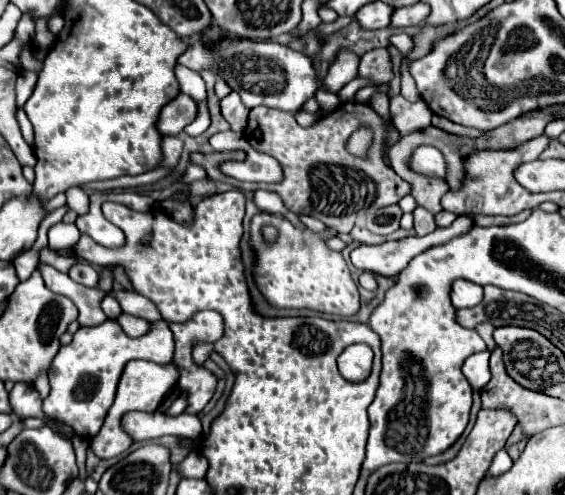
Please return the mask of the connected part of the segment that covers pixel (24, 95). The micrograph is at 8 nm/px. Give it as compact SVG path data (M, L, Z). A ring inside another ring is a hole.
M22 71L20 75L18 75L18 83L16 83L16 93L18 93L18 105L22 107L28 99L30 99L30 95L32 95L32 91L34 91L34 85L36 85L36 73L30 73L30 71Z

